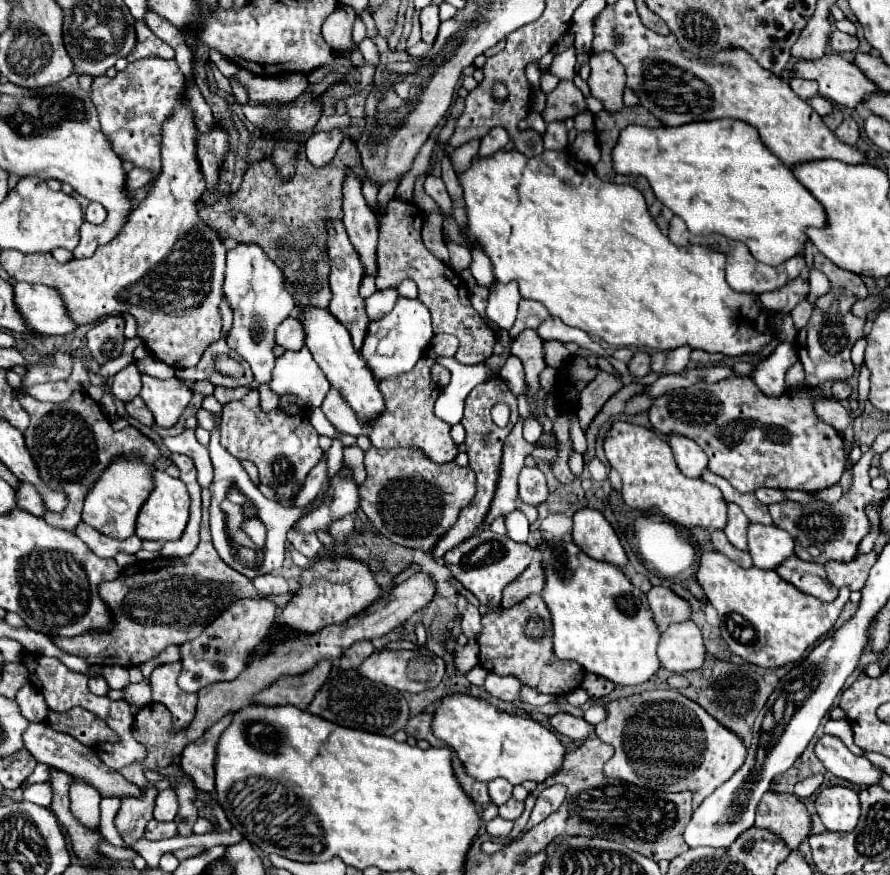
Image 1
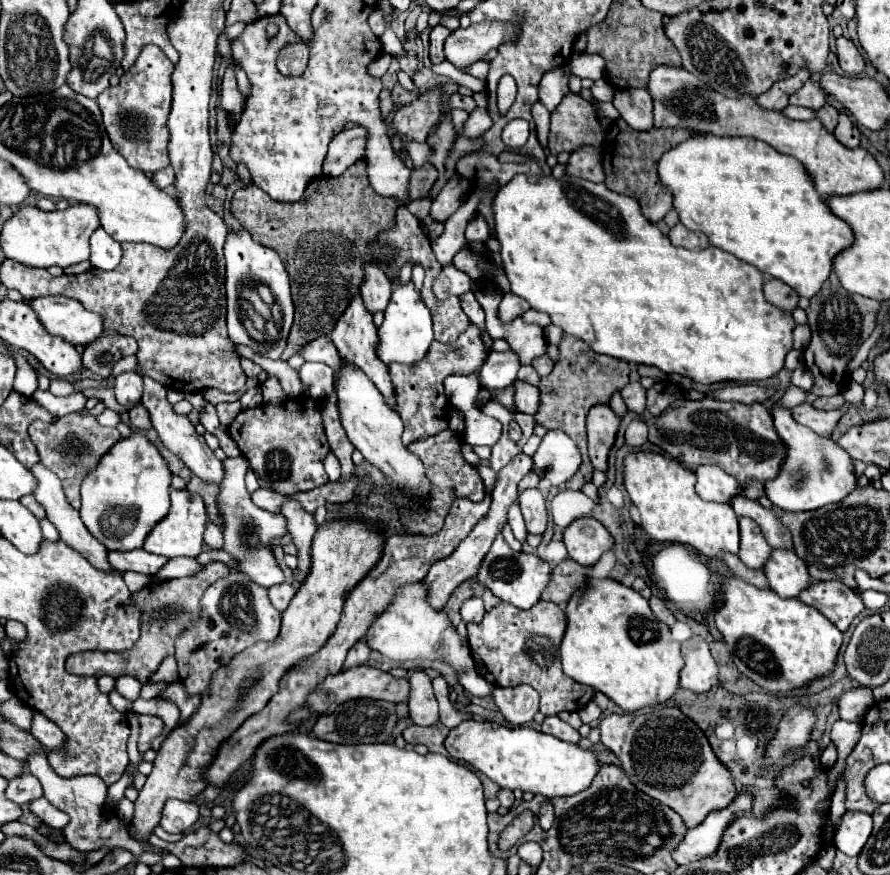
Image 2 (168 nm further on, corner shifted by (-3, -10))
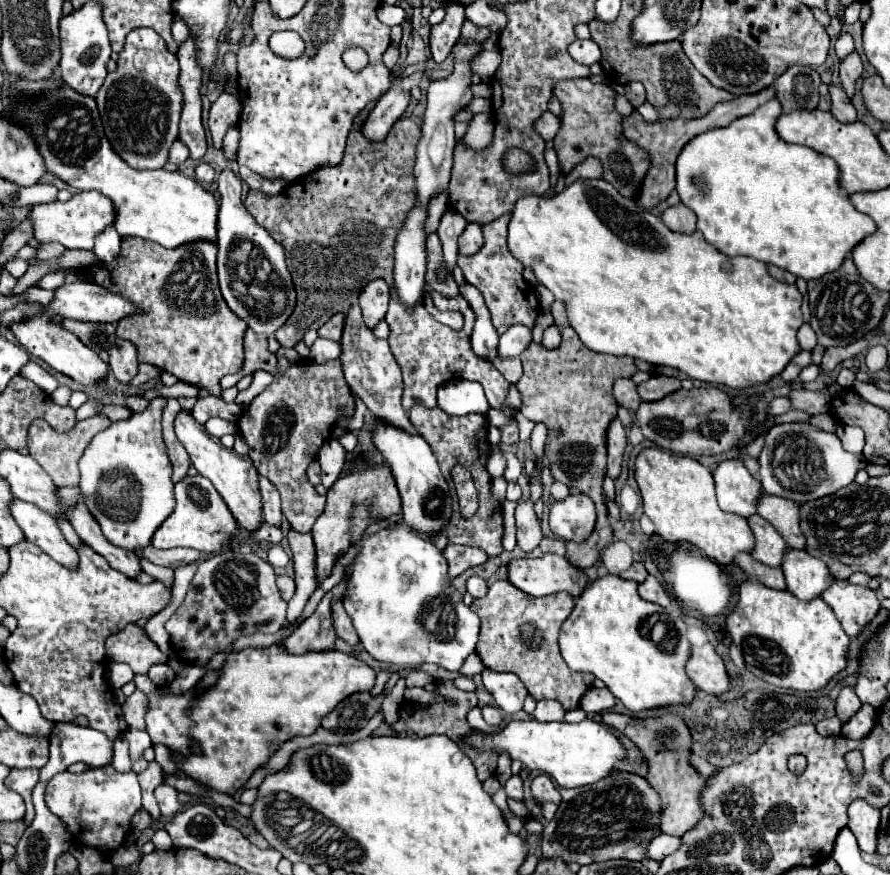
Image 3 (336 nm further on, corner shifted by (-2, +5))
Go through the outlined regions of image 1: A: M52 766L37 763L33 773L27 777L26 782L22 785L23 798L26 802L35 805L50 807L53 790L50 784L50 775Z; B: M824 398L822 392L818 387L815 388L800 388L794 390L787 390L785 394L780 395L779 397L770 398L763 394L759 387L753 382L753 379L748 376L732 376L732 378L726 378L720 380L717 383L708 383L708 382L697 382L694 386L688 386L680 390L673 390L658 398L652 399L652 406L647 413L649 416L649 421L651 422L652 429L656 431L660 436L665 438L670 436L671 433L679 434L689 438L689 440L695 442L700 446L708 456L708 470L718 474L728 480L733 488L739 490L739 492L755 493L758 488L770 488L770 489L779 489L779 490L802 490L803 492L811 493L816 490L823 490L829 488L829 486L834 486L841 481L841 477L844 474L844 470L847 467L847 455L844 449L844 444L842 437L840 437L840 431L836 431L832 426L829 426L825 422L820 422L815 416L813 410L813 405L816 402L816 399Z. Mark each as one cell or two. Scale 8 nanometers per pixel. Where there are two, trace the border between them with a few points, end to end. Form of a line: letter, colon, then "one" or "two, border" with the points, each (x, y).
A: two, border (49, 781), (28, 783), (22, 787)
B: one

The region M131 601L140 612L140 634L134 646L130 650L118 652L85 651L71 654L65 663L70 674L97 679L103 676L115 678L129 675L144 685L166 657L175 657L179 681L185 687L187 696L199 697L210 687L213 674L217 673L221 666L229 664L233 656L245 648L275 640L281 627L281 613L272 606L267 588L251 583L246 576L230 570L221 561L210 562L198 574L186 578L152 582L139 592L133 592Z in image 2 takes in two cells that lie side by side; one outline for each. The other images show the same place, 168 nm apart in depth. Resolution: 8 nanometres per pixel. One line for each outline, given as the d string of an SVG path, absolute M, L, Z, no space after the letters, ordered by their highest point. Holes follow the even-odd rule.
M210 562L198 574L164 582L152 582L139 592L133 592L132 604L138 607L140 612L140 634L134 646L130 650L118 652L85 651L71 654L66 659L66 670L70 674L97 679L103 676L115 678L129 675L144 685L166 657L175 657L177 640L200 618L201 600L206 589L217 580L229 576L231 571L224 562Z
M234 570L226 578L214 582L203 594L200 618L181 634L175 644L175 659L179 681L185 687L187 696L199 697L210 687L213 674L217 673L221 666L229 664L233 656L237 655L238 652L242 652L245 648L250 648L250 646L257 643L275 640L278 637L280 627L281 613L272 606L267 594L267 588L251 583L250 579Z

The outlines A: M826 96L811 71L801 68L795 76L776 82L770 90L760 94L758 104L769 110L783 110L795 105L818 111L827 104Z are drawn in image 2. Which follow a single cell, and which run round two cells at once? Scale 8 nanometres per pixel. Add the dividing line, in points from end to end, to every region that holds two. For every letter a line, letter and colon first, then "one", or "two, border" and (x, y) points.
A: two, border (812, 78), (808, 79), (789, 96), (789, 104)

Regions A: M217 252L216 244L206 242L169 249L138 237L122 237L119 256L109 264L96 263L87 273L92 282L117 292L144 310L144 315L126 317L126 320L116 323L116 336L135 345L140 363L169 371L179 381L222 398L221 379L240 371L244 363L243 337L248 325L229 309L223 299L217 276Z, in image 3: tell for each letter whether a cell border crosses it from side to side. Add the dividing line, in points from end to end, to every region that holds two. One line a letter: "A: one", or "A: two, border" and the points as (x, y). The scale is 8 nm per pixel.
A: one

